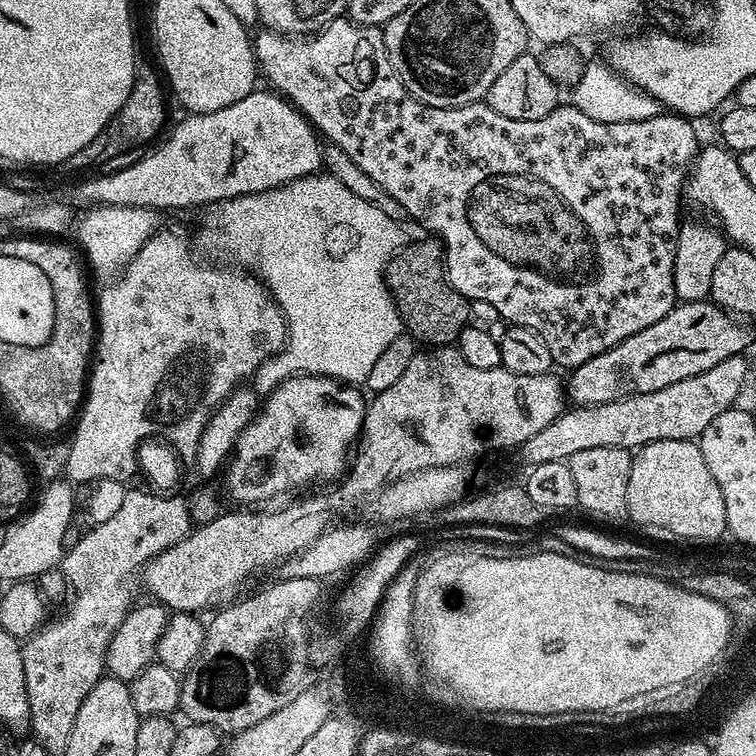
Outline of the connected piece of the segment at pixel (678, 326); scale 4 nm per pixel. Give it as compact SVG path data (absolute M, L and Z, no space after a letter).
M707 299L700 301L690 301L688 303L677 303L676 307L673 308L670 314L666 314L666 318L662 318L658 322L654 324L654 326L650 326L646 330L639 332L638 334L631 336L630 338L623 340L621 344L618 345L617 348L612 348L609 352L604 352L600 356L596 356L590 360L590 362L586 362L582 367L575 369L571 373L572 376L572 388L570 384L570 396L572 396L577 405L580 406L591 406L594 404L608 404L611 400L619 400L625 396L637 396L638 394L646 394L647 392L653 392L654 390L662 390L666 386L670 386L674 382L682 382L682 378L694 378L698 374L702 374L706 370L710 370L714 366L718 366L718 362L726 362L726 358L730 358L731 356L741 355L745 350L744 347L748 344L748 332L743 328L742 325L739 324L739 319L733 318L725 309L721 308L719 304L715 302L709 302Z

